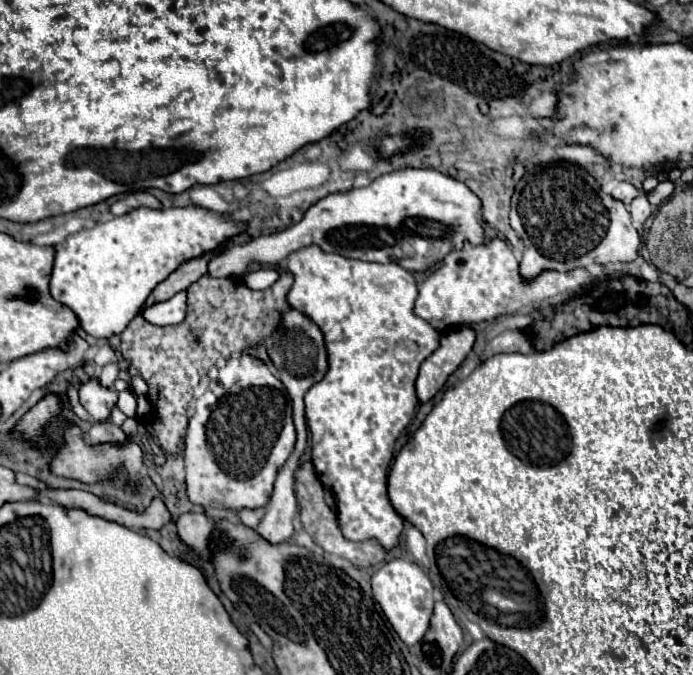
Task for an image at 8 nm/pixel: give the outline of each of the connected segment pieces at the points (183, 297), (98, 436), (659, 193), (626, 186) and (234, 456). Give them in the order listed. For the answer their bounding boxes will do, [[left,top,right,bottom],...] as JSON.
[[141,291,187,325],[89,423,129,445],[647,181,675,207],[611,181,639,205],[185,355,295,511]]

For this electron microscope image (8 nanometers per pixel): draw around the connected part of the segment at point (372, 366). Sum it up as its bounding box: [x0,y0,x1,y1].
[285,245,439,551]

